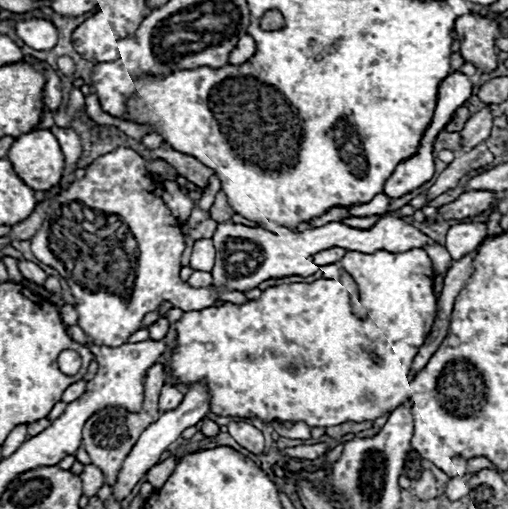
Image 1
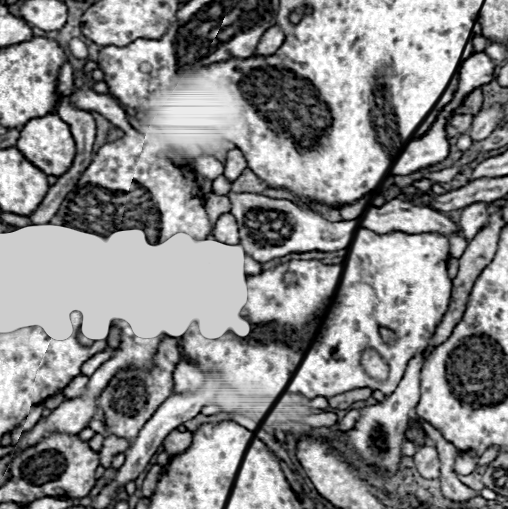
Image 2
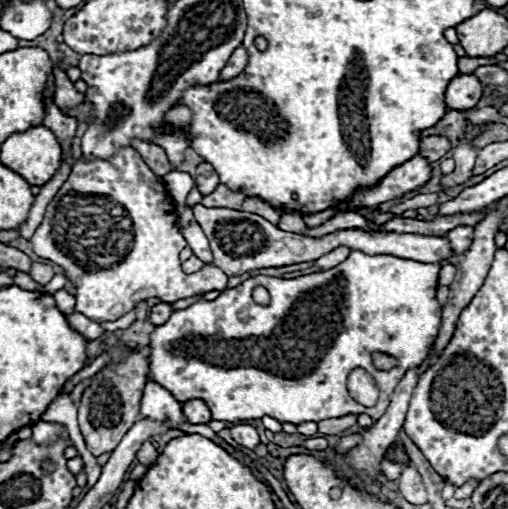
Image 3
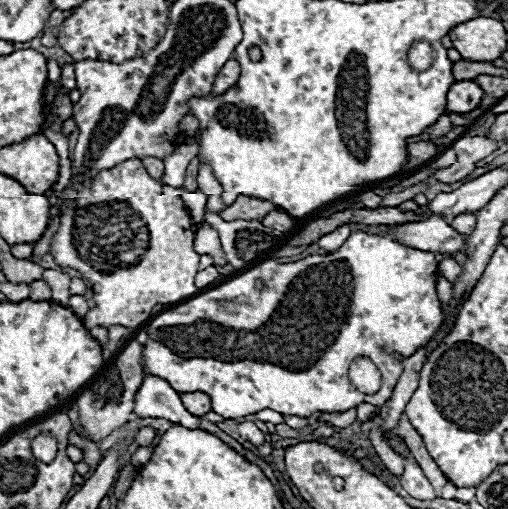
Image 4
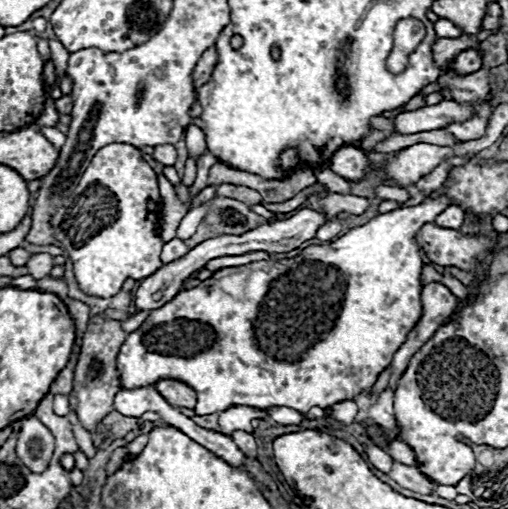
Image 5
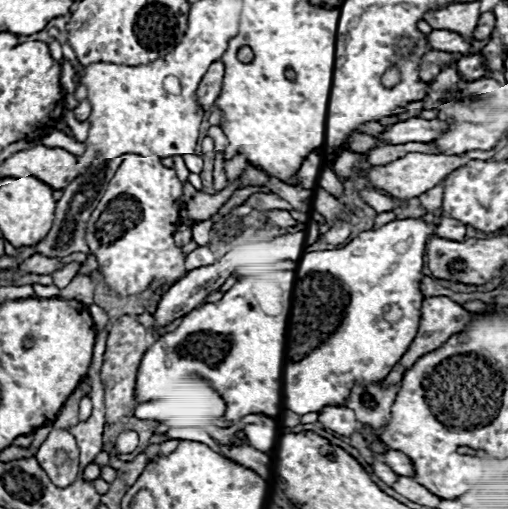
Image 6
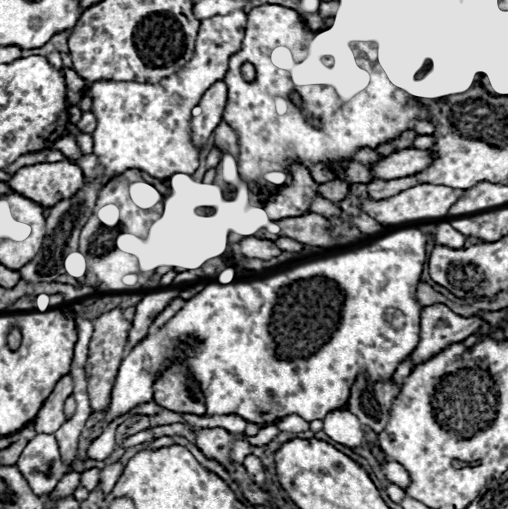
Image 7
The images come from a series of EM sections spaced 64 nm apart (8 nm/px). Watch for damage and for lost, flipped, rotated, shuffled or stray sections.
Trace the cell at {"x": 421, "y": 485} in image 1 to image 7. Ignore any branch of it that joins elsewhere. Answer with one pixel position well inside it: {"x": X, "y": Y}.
{"x": 416, "y": 508}

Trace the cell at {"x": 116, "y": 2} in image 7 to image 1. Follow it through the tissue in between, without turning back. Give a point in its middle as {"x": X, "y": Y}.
{"x": 113, "y": 14}

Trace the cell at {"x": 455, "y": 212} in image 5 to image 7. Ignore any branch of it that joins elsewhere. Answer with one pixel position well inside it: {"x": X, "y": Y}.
{"x": 444, "y": 235}

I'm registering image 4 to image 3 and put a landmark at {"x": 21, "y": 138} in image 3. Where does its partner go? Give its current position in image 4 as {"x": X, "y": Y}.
{"x": 17, "y": 144}

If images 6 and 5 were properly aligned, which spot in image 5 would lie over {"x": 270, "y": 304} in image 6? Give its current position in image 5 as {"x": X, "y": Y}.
{"x": 242, "y": 294}

